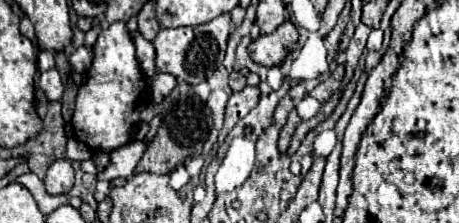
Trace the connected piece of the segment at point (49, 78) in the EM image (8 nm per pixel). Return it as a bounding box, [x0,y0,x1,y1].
[40,69,64,101]

